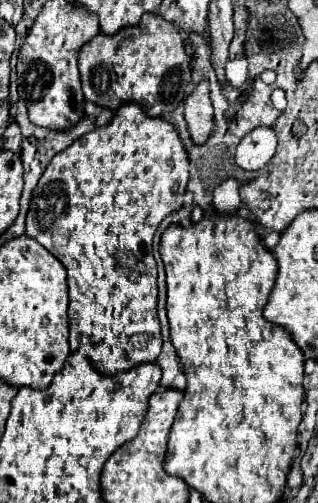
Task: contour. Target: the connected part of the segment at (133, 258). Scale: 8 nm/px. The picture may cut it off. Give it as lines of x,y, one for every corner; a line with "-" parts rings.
124,102
106,126
96,126
94,130
90,130
88,134
84,134
82,138
72,142
72,146
68,146
66,150
56,154
52,158
52,162
48,164
48,168
44,170
40,182
36,184
36,190
32,192
30,210
28,210
28,216
26,216
26,234
32,236
34,240
38,240
46,250
50,250
64,264
64,268
68,272
70,348
72,350
84,350
86,356
90,358
90,362
94,364
94,368
98,372
106,374
106,376
116,374
120,370
130,370
130,368
144,364
144,362
156,362
156,358
162,350
160,320
158,320
158,312
156,312
158,286
156,286
156,260
152,256
152,238
154,238
154,232
156,232
158,224
162,222
162,218
168,212
178,210
182,206
182,196
186,192
188,178
190,178
190,160
188,160
188,154
184,150
184,144
180,142
180,136
176,134
176,128
172,128
170,122
164,122
164,118
146,116
144,110
138,104

